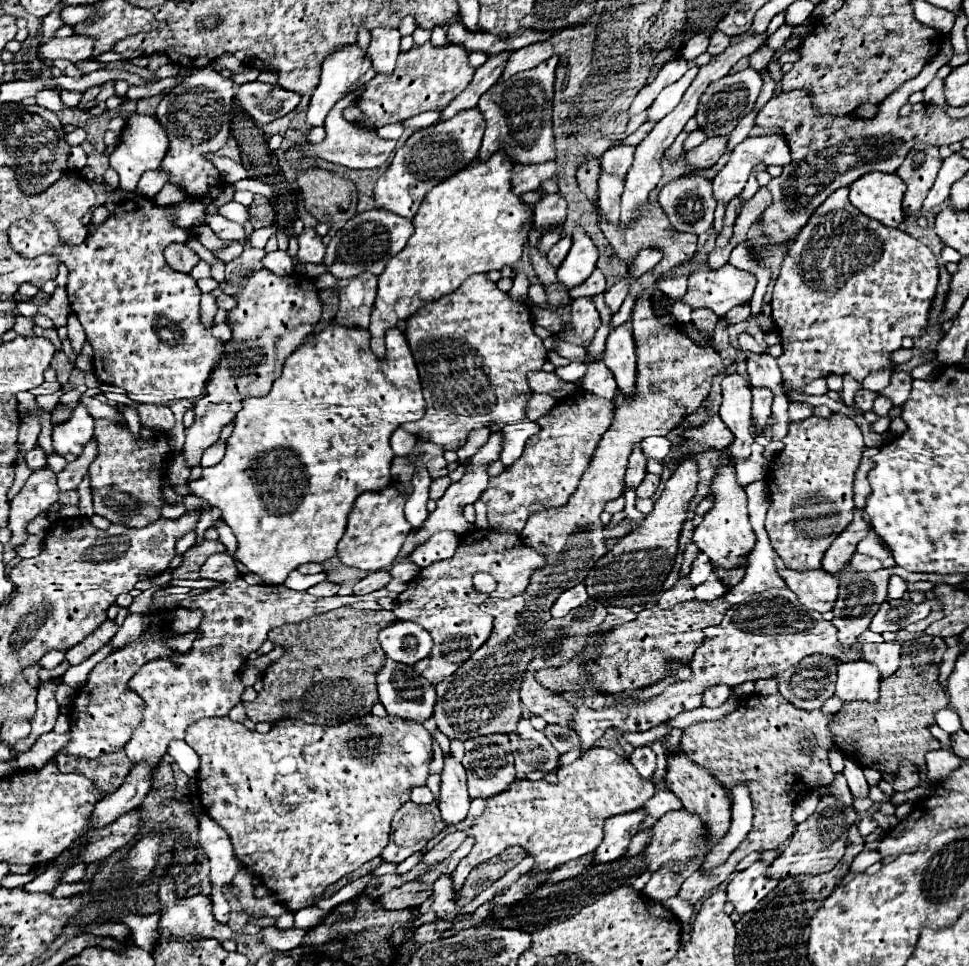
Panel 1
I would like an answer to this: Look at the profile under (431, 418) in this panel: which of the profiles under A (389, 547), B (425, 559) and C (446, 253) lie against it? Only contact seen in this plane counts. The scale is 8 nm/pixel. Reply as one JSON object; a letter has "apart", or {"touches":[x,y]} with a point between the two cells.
{"A":"apart","B":"apart","C":{"touches":[442,295]}}

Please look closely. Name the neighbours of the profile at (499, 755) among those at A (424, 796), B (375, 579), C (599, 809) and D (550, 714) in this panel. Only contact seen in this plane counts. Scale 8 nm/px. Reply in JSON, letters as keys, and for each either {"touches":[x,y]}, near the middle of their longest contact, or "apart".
{"A":"apart","B":"apart","C":{"touches":[504,790]},"D":"apart"}

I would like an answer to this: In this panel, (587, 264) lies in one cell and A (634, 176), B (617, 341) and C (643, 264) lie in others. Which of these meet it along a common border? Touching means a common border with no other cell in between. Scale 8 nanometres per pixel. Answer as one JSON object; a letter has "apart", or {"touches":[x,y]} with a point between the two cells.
{"A":"apart","B":"apart","C":"apart"}

